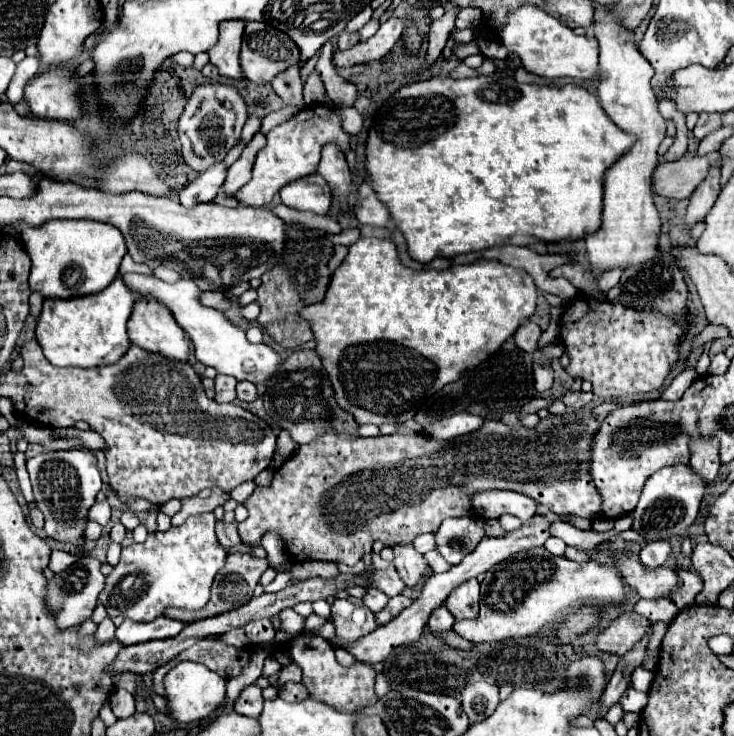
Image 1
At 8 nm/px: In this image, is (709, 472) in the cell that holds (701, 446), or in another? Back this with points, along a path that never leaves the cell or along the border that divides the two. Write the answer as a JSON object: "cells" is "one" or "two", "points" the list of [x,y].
{"cells":"one","points":[[706,459]]}

